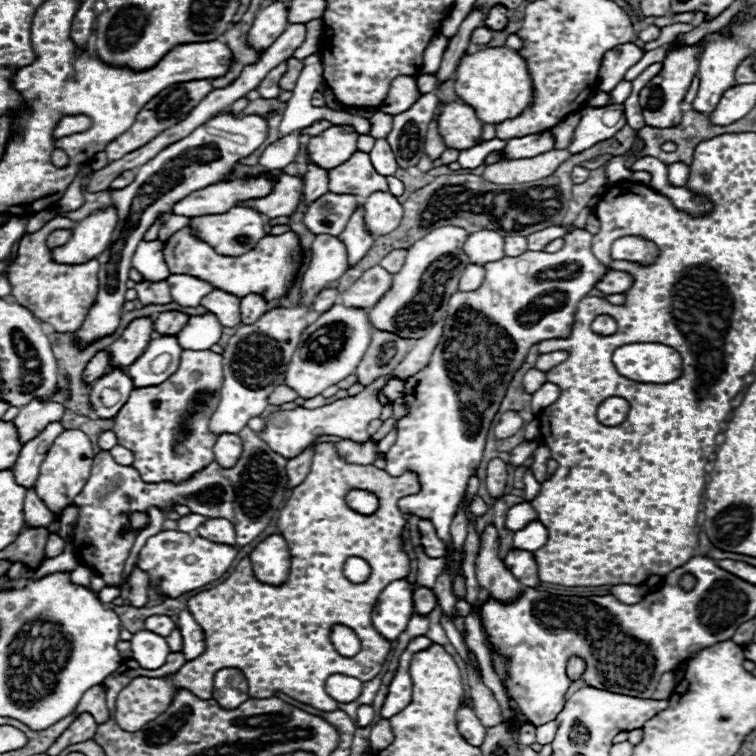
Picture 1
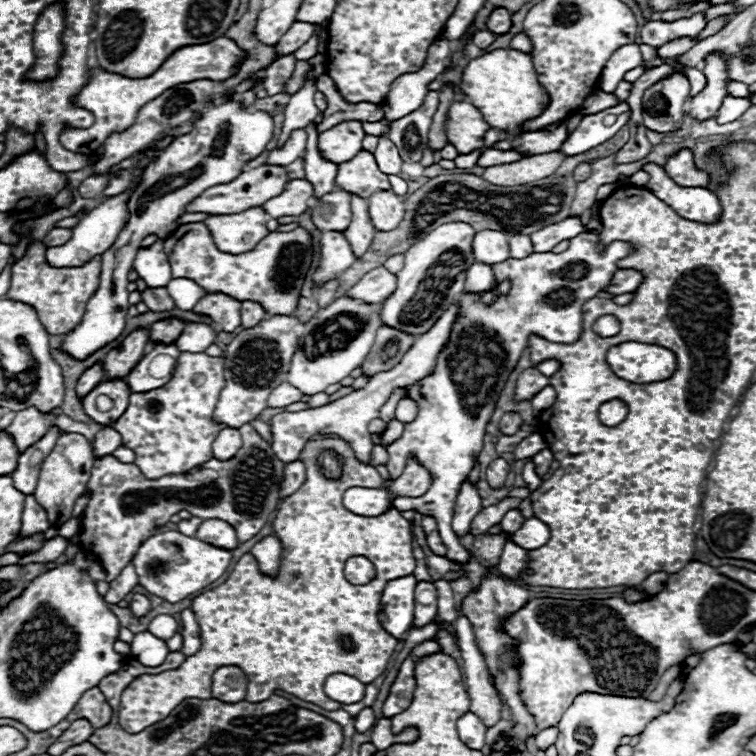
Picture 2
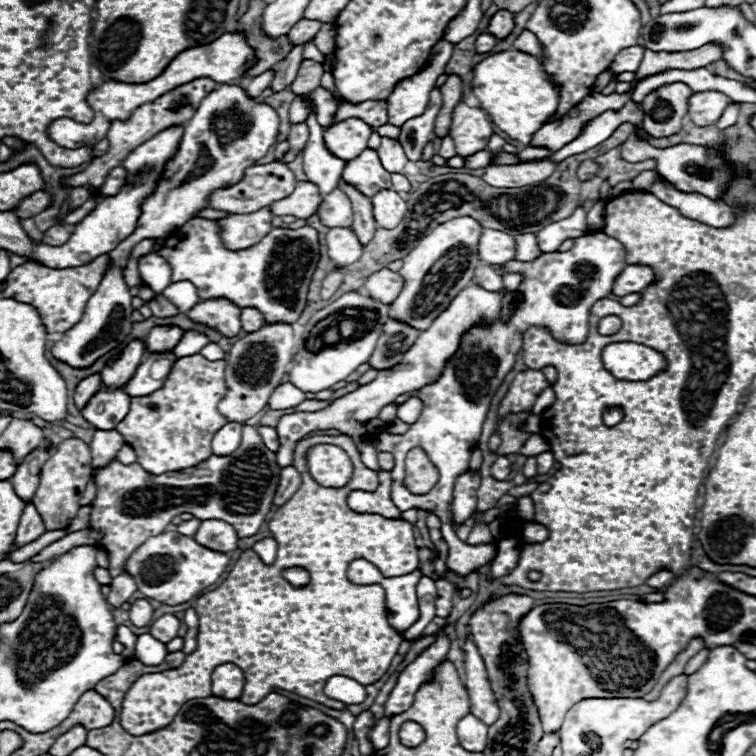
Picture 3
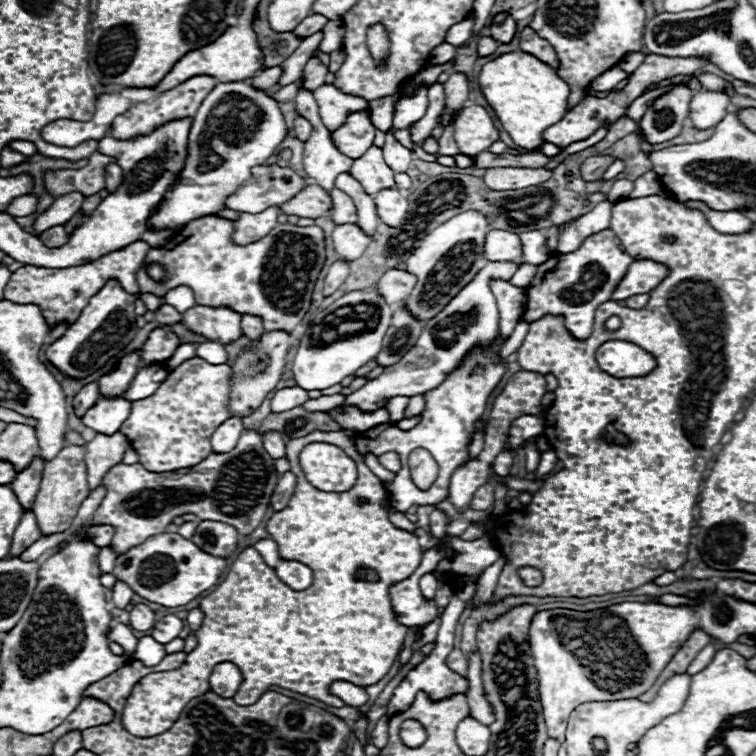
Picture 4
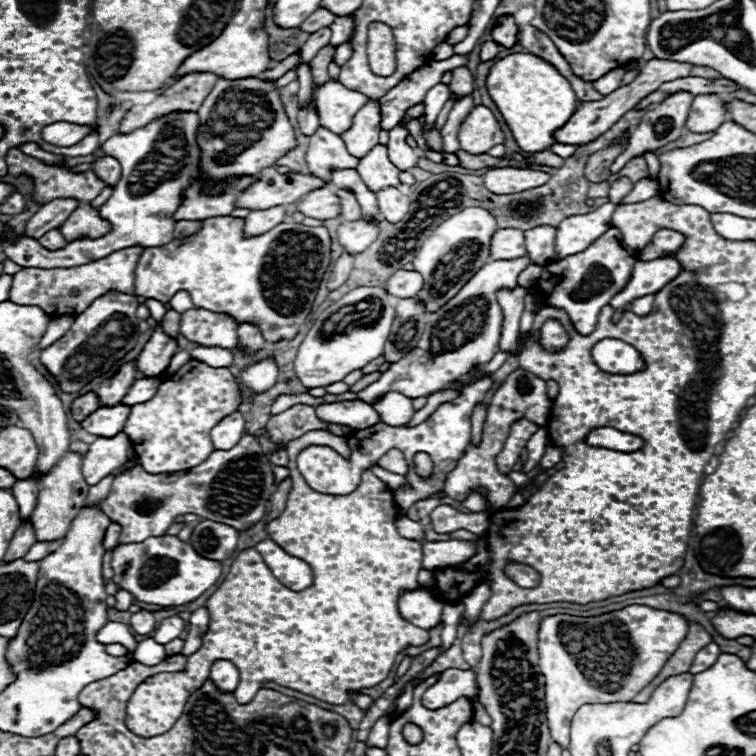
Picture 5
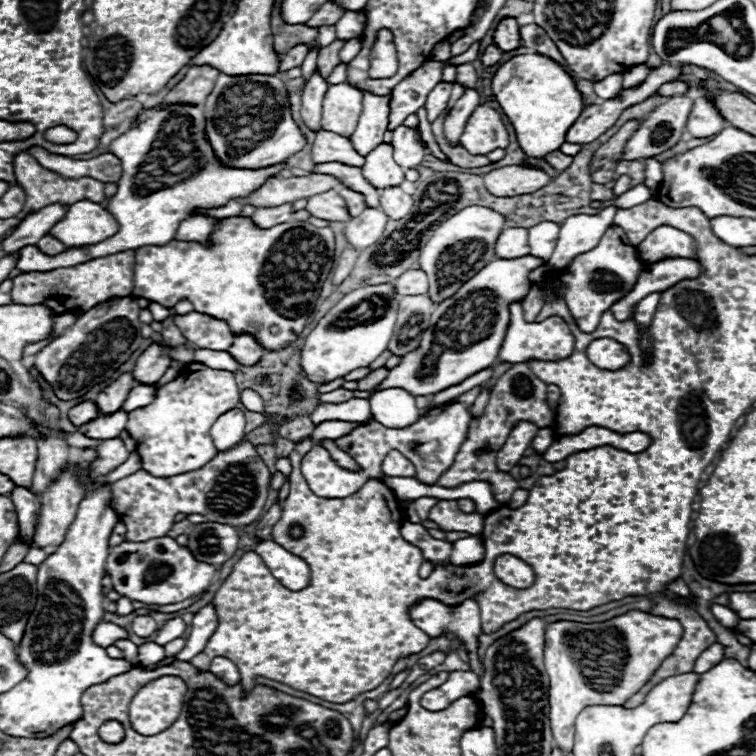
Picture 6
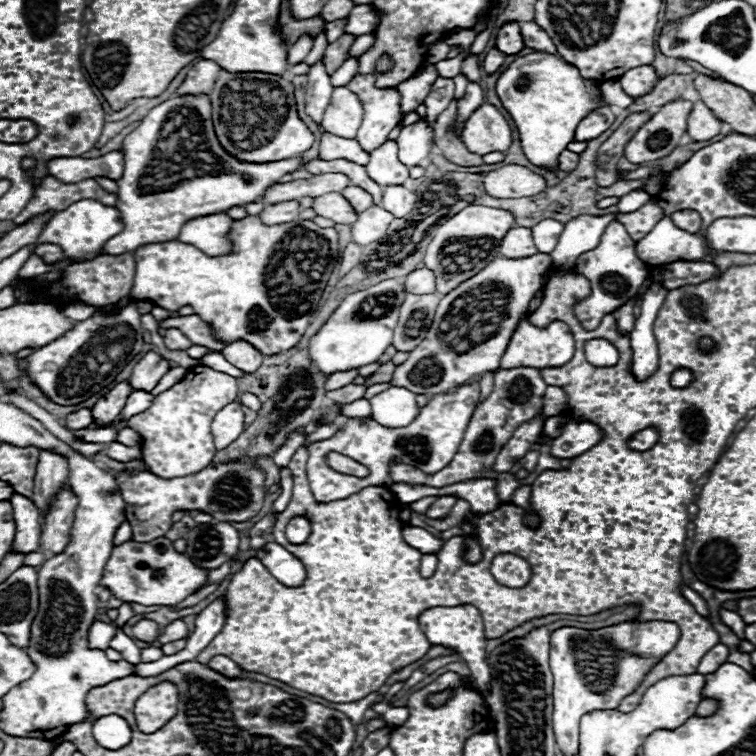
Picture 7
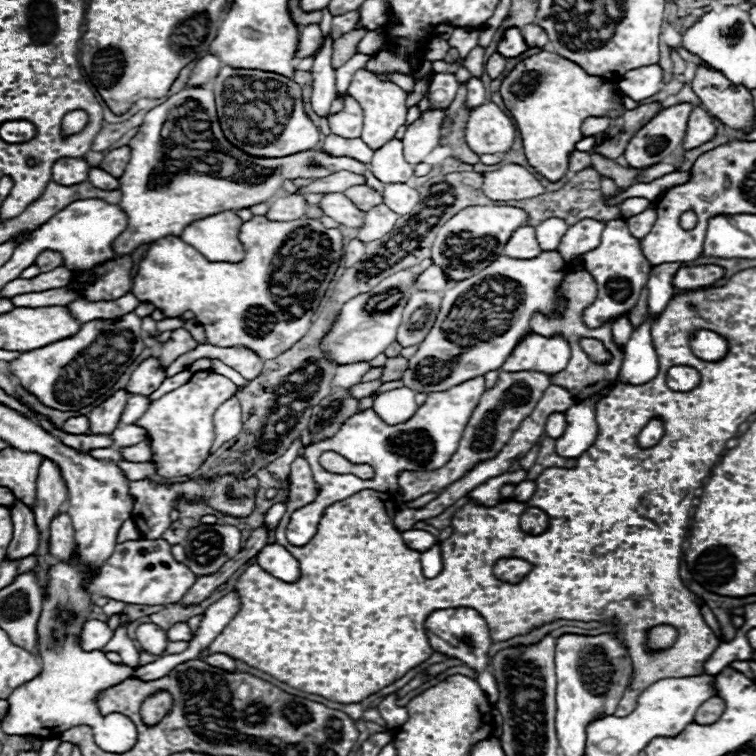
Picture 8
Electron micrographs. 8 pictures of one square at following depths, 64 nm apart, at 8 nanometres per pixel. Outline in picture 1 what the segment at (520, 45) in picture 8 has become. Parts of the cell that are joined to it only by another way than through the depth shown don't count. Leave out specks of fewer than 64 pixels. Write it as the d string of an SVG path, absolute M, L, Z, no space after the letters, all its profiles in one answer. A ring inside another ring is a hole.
M494 6L490 8L484 24L490 28L490 30L504 30L506 24L508 24L508 10L504 6Z

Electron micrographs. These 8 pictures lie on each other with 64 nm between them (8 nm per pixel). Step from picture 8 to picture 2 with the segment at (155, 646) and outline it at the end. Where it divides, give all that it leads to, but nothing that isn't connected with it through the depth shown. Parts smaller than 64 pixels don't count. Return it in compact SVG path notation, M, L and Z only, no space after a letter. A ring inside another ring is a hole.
M134 594L132 602L130 602L130 610L132 610L134 618L142 618L152 610L152 606L150 606L150 600L144 594Z

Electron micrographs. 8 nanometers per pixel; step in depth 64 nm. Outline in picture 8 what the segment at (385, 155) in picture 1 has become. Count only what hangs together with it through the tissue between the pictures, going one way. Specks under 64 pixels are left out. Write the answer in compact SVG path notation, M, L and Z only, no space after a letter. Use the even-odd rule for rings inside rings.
M428 108L422 116L408 126L402 142L404 142L404 156L410 164L424 162L426 156L440 144L440 130L446 118L446 110Z

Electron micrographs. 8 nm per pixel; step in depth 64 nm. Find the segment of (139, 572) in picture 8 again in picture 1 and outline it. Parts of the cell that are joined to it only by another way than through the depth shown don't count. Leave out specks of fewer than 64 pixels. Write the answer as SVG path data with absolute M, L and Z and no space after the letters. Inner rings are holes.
M164 530L148 538L138 556L138 566L150 576L150 586L158 588L168 598L178 598L186 592L202 588L218 580L234 562L236 548L226 544L216 544L206 538L190 538L178 530Z

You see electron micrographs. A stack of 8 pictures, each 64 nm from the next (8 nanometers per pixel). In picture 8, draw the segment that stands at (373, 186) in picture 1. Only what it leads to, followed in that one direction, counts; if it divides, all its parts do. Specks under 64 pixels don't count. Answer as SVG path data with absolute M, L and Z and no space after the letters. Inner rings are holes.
M394 138L374 152L372 174L378 180L382 180L384 184L408 182L408 178L414 176L414 166L408 164L406 158L404 158L402 140Z

